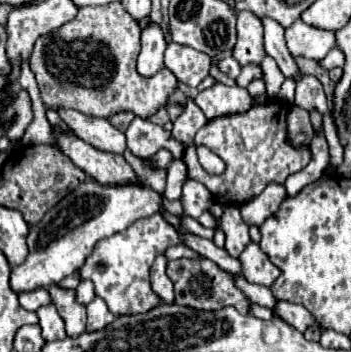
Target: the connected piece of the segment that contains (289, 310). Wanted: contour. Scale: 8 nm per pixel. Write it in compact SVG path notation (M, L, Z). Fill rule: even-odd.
M279 300L277 308L275 308L275 314L281 316L287 324L291 324L293 328L297 328L299 332L305 332L309 326L317 326L319 330L323 330L319 326L319 322L315 320L315 316L311 316L311 312L307 308L303 308L303 306L299 306L299 304Z

